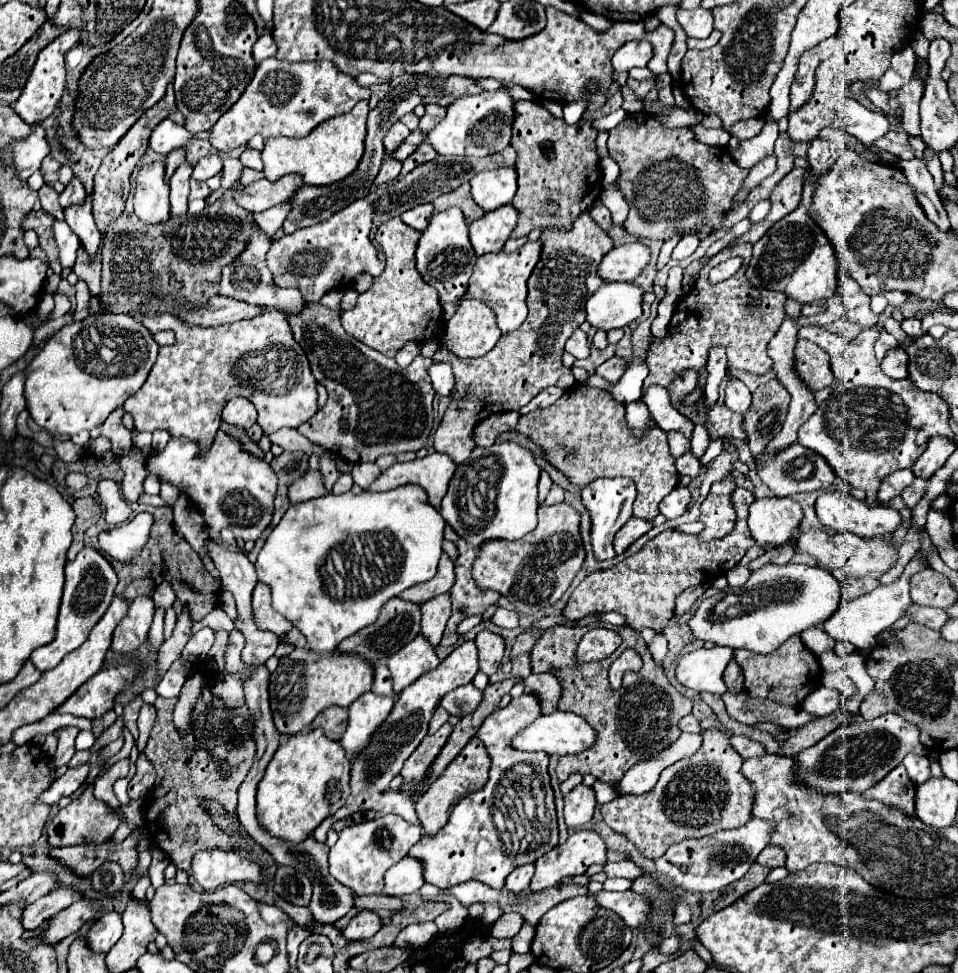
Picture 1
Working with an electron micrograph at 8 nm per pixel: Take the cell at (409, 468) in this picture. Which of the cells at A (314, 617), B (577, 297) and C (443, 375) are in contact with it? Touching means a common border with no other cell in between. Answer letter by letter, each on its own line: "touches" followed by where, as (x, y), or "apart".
A: touches (407, 484)
B: touches (448, 456)
C: apart

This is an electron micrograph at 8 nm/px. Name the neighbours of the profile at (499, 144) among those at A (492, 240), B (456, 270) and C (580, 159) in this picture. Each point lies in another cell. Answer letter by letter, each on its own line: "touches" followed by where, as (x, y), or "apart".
A: apart
B: apart
C: touches (512, 123)

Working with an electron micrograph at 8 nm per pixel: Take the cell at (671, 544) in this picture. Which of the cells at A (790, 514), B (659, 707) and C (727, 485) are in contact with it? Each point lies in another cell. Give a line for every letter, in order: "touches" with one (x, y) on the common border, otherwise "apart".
A: touches (747, 522)
B: touches (632, 628)
C: touches (732, 529)

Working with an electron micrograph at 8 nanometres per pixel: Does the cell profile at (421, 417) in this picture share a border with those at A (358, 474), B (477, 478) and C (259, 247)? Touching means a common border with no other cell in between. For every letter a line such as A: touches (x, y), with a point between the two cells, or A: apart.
A: touches (364, 461)
B: apart
C: touches (299, 312)

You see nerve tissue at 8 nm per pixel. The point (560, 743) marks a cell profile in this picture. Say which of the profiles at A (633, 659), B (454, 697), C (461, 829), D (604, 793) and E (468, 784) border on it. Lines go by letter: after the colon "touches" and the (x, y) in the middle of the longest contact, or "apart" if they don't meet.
A: apart
B: apart
C: touches (527, 750)
D: apart
E: apart

